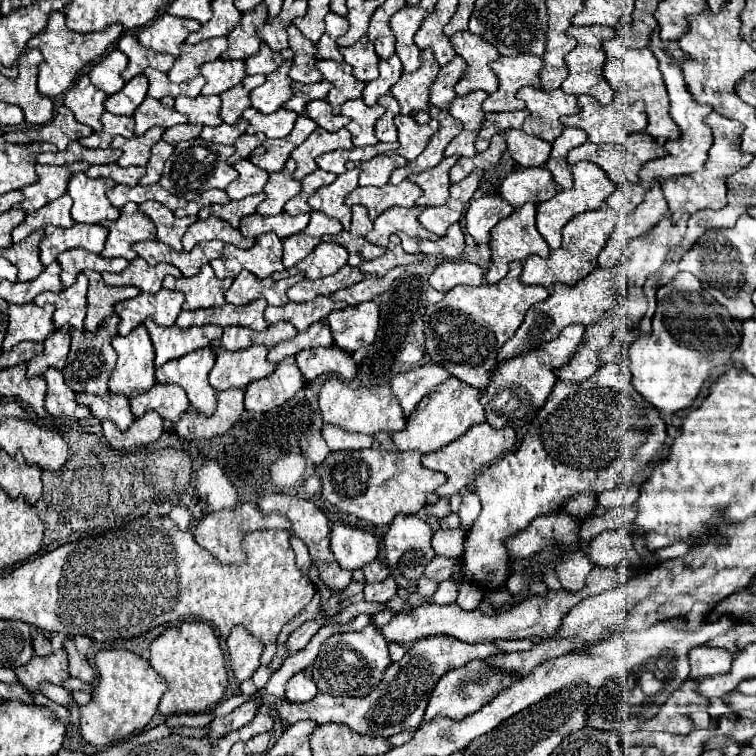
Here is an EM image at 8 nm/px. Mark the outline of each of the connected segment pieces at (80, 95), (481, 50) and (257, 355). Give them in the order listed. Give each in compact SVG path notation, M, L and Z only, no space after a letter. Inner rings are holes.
M81 76L81 78L77 80L77 84L65 94L65 106L75 114L75 120L77 120L77 122L87 124L87 126L91 126L95 132L99 132L99 130L103 128L101 116L103 116L103 112L105 112L105 106L103 106L105 98L107 98L107 94L105 94L103 90L95 88L95 86L91 84L89 76Z
M471 32L453 34L449 40L451 40L451 46L455 48L455 52L459 56L463 56L467 62L465 78L461 78L461 82L457 82L455 92L459 96L471 94L475 90L483 90L487 94L497 92L499 78L491 70L491 62L499 60L501 54L495 50L495 46L481 40L479 36L473 36Z
M251 346L241 352L229 352L225 348L215 348L217 362L209 374L209 384L215 390L227 390L229 386L247 388L253 380L269 376L275 370L275 364L267 360L265 346Z

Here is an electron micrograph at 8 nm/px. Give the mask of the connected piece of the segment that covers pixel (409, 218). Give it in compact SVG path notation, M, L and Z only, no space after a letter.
M413 206L413 208L391 208L391 210L385 210L377 220L375 220L375 228L373 232L369 232L365 238L371 240L371 244L377 244L377 246L387 246L389 242L389 236L391 234L399 234L399 232L405 232L409 234L411 238L427 238L427 240L437 240L439 236L435 236L433 232L425 230L419 222L417 222L417 216L419 212L423 210L423 206Z

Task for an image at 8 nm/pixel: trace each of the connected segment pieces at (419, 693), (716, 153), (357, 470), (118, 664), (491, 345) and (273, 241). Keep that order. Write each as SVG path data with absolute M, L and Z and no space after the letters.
M427 636L421 638L411 650L407 650L399 662L393 662L385 672L381 686L377 686L377 690L373 690L373 694L367 694L365 698L333 698L331 694L317 694L309 702L289 702L285 698L273 698L271 706L283 720L285 728L293 726L299 720L311 720L315 724L335 722L355 728L355 732L363 736L367 734L375 738L387 738L405 730L417 730L421 726L429 694L443 674L453 668L461 668L471 660L489 658L493 654L499 654L493 642L467 644L453 636Z
M709 114L707 116L707 126L713 132L713 146L709 150L709 160L705 164L705 170L701 174L689 174L685 178L675 178L675 180L667 180L663 188L665 200L669 204L669 210L673 214L673 220L679 220L681 216L691 216L699 210L721 210L727 206L727 176L735 174L737 170L741 170L743 166L747 166L753 160L753 154L745 154L739 148L739 138L741 138L741 122L729 120L721 114Z
M367 448L367 450L351 450L351 452L331 452L319 468L321 474L321 492L323 496L337 506L341 512L353 514L369 524L391 524L399 512L417 514L427 504L427 494L435 492L437 486L447 482L447 476L435 470L429 470L421 464L421 454L411 450L407 454L401 452L387 452L381 448Z
M101 650L95 656L99 670L97 688L91 694L91 702L81 706L81 736L97 746L109 746L133 732L145 728L157 712L157 704L167 690L163 676L141 656L129 650Z
M513 262L509 264L509 274L501 282L481 286L461 284L451 288L441 302L427 306L423 316L427 338L425 346L433 364L445 366L455 378L473 384L473 388L487 384L497 350L515 334L525 312L549 296L547 288L523 286L519 282L519 274L521 262Z
M267 232L259 236L249 250L227 244L223 256L213 260L211 268L219 278L235 278L241 270L249 270L251 274L257 274L257 278L267 278L273 272L285 270L281 264L281 252L283 240L277 234Z

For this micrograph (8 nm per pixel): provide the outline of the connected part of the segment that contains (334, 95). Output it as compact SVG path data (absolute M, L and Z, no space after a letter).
M319 60L317 62L319 72L323 74L325 80L329 80L333 84L333 90L329 92L327 102L333 108L333 114L341 114L341 104L347 100L357 100L363 94L365 84L357 82L357 78L353 76L353 68L347 62L333 62L333 60Z

